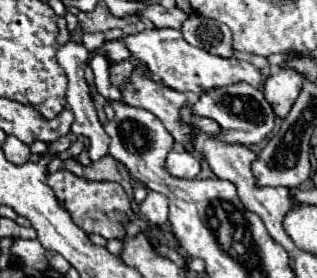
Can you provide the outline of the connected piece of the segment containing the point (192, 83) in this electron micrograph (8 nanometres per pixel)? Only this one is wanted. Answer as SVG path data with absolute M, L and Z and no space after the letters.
M145 28L143 32L127 34L119 40L127 46L127 50L131 54L123 62L109 60L109 80L119 90L123 90L127 86L129 76L137 68L145 68L147 78L151 78L159 84L165 84L177 92L189 92L189 94L201 94L201 92L207 92L209 88L229 86L235 82L249 82L255 88L263 88L263 76L261 76L261 72L257 72L257 68L253 68L253 64L249 64L245 60L237 60L237 58L221 58L203 48L191 46L181 36L181 32L175 28Z

